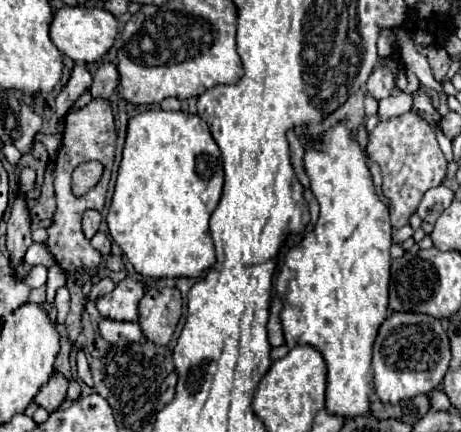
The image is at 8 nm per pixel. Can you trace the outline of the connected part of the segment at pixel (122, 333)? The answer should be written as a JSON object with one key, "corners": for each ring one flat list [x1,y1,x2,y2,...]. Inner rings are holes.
{"corners":[[105,318,99,324,99,332,109,344,127,344,127,342,131,344,131,342,143,342,145,340,137,322,117,322,117,320]]}

